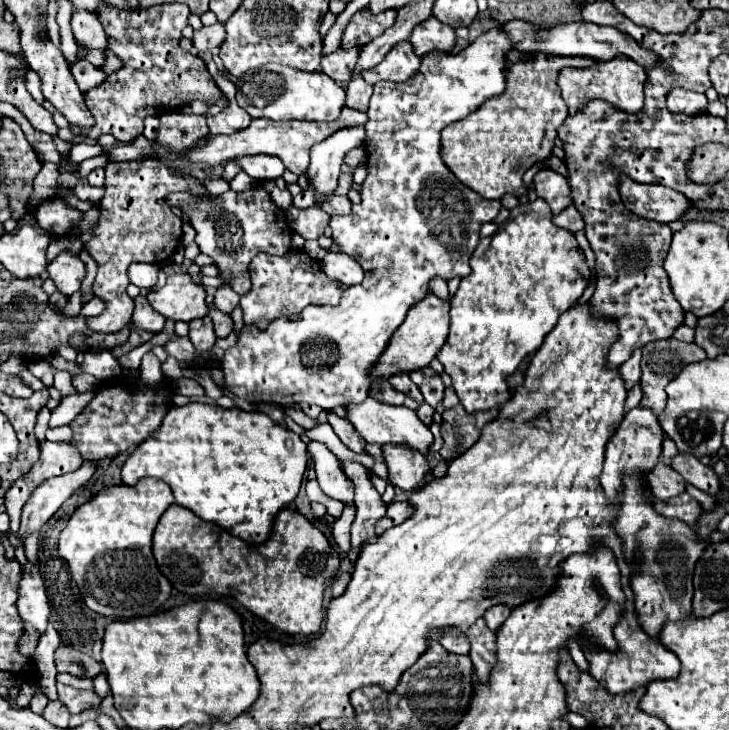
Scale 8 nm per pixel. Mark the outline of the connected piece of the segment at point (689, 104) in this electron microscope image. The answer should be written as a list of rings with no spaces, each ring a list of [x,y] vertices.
[[[674,88],[670,90],[666,108],[674,114],[704,114],[708,106],[708,100],[700,92],[692,92],[686,88]]]

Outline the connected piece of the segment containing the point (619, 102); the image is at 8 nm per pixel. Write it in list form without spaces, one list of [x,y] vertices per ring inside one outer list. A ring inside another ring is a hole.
[[[616,56],[608,62],[596,62],[590,68],[564,68],[558,78],[558,86],[562,90],[562,98],[568,104],[570,116],[576,114],[580,104],[586,104],[594,98],[600,98],[614,106],[616,110],[638,114],[644,108],[644,82],[646,82],[646,70],[638,64],[634,64],[626,56]]]

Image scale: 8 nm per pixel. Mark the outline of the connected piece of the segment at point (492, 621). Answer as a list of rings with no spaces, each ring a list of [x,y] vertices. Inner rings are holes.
[[[492,606],[492,608],[488,608],[486,614],[484,614],[486,626],[492,632],[496,632],[500,628],[500,624],[504,624],[504,620],[508,618],[508,614],[510,614],[510,608],[506,608],[506,606]]]

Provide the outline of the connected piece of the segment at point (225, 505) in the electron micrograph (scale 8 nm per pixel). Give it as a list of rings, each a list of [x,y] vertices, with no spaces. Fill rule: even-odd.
[[[190,402],[186,406],[174,406],[168,410],[158,434],[142,442],[128,456],[122,468],[122,480],[124,484],[134,486],[146,476],[162,478],[172,486],[176,502],[190,508],[194,514],[198,514],[198,518],[226,528],[232,536],[238,536],[248,544],[262,544],[272,532],[274,516],[298,496],[306,466],[306,444],[296,432],[280,426],[270,416],[262,412],[242,412],[238,408],[222,410],[218,406]]]

